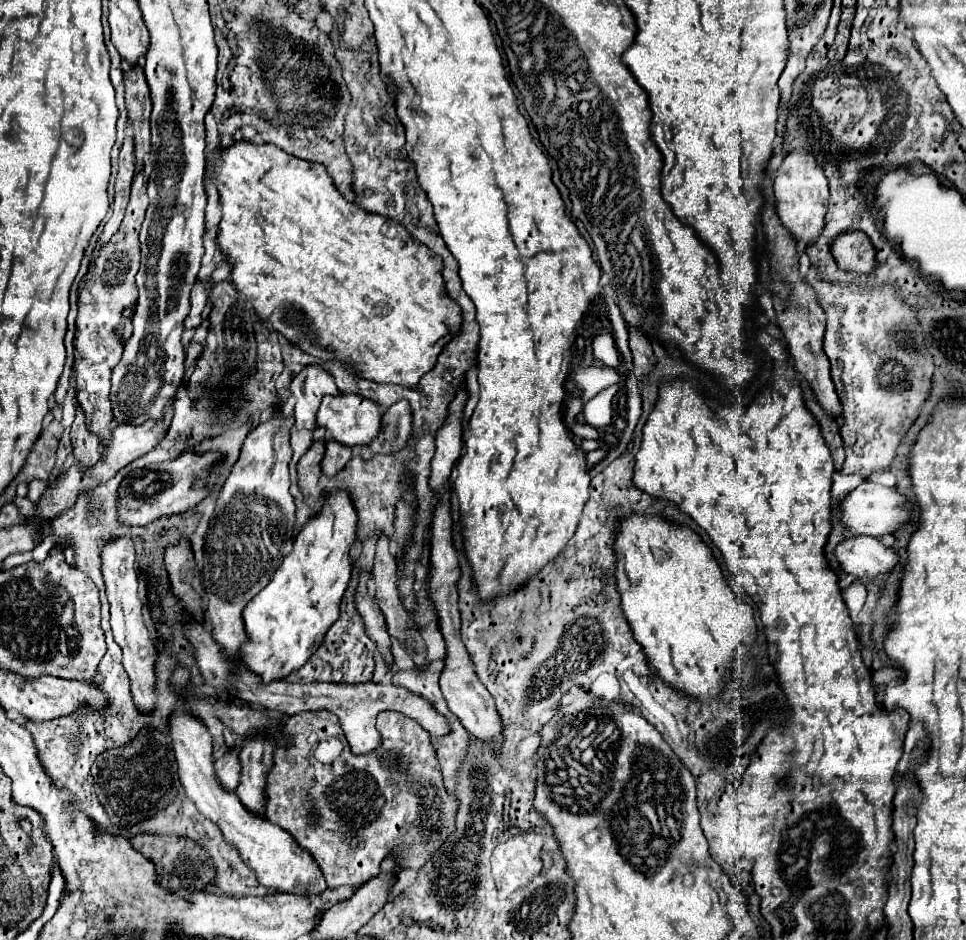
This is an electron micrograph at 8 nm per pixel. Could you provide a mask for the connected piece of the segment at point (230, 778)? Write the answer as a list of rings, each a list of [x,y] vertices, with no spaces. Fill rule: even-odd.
[[[236,741],[236,745],[232,749],[226,749],[224,755],[214,761],[216,777],[218,777],[220,785],[226,791],[234,791],[238,787],[238,779],[240,779],[240,759],[236,757],[236,753],[240,753],[240,741]]]

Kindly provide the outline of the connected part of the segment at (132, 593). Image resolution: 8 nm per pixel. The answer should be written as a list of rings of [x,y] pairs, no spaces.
[[[116,537],[116,539],[102,545],[100,555],[102,555],[102,575],[104,575],[106,595],[108,595],[108,603],[110,603],[110,615],[112,615],[112,619],[110,619],[112,635],[114,635],[114,641],[122,647],[122,663],[124,663],[124,669],[126,669],[130,683],[132,683],[134,705],[136,705],[136,709],[140,709],[140,713],[150,715],[156,711],[154,661],[156,661],[158,635],[156,635],[156,629],[148,631],[148,627],[144,623],[144,615],[142,615],[144,603],[138,599],[134,543],[130,537]]]

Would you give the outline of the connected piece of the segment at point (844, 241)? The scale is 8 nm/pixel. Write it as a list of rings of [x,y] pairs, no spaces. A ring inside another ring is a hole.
[[[844,231],[832,241],[832,257],[838,267],[852,275],[870,273],[876,267],[876,251],[862,231]]]

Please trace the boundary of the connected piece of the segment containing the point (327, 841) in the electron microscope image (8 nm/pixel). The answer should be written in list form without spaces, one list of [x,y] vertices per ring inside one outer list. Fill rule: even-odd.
[[[304,711],[292,715],[284,725],[288,741],[282,747],[276,747],[274,767],[266,779],[266,817],[274,825],[280,825],[284,831],[296,837],[302,849],[312,853],[314,861],[320,865],[328,887],[340,885],[358,885],[380,875],[380,863],[386,855],[394,855],[396,871],[400,869],[422,869],[428,857],[436,853],[444,841],[456,829],[458,799],[450,799],[436,751],[430,743],[430,735],[410,717],[396,711],[382,711],[376,721],[376,729],[382,735],[380,749],[374,749],[366,755],[354,755],[348,749],[348,743],[342,735],[340,721],[330,711]],[[326,737],[336,737],[342,741],[344,749],[340,757],[324,765],[312,753],[318,743]],[[306,809],[318,809],[314,823],[306,823]]]

